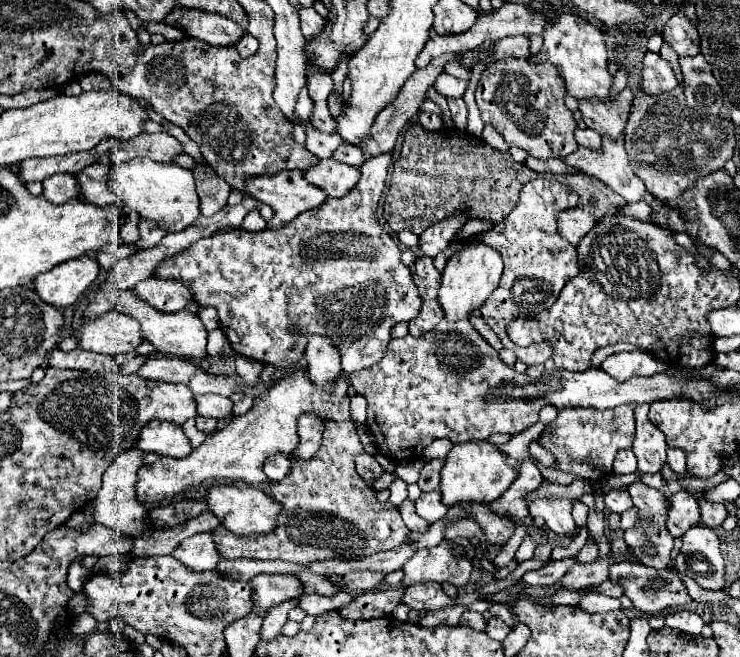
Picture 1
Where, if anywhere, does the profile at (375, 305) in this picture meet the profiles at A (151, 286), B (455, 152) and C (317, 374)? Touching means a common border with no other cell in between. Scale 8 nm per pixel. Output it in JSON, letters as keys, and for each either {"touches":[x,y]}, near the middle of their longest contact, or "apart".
{"A":{"touches":[177,279]},"B":{"touches":[389,230]},"C":{"touches":[330,340]}}

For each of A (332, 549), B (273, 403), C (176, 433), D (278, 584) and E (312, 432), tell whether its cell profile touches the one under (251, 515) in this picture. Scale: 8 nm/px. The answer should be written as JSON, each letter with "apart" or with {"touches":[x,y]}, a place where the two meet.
{"A":{"touches":[257,533]},"B":{"touches":[234,481]},"C":"apart","D":"apart","E":"apart"}

